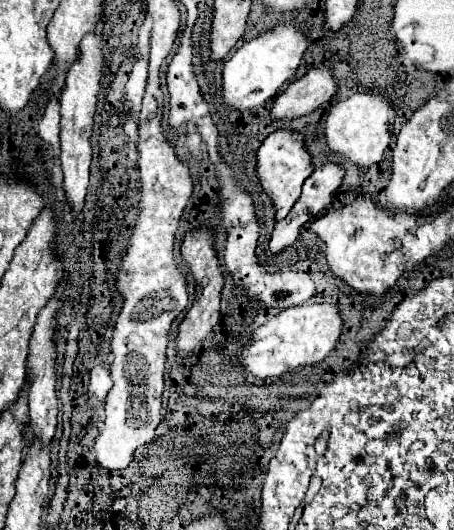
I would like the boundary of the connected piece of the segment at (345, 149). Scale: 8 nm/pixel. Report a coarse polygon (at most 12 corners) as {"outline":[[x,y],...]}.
{"outline":[[355,93],[331,107],[327,147],[359,167],[381,161],[395,105]]}

